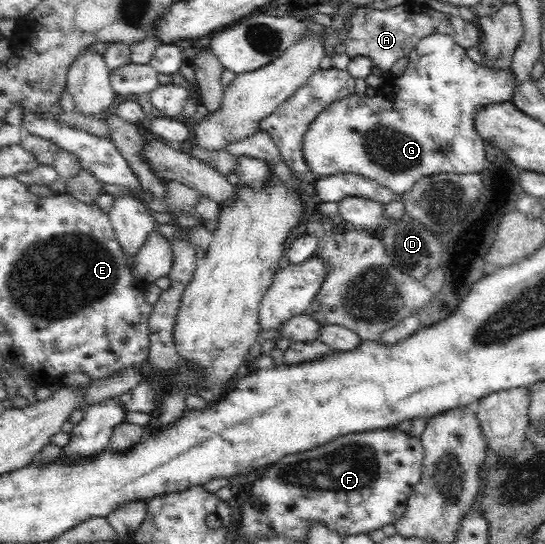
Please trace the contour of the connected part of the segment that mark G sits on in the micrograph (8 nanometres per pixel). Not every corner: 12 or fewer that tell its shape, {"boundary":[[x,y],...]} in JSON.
{"boundary":[[422,38],[400,78],[329,106],[303,138],[320,177],[402,196],[487,166],[478,113],[512,70]]}

